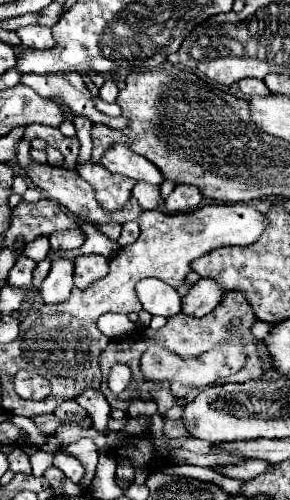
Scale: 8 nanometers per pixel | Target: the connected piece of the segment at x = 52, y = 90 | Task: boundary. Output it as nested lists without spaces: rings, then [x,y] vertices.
[[[23,73],[21,83],[35,89],[41,97],[55,97],[59,95],[73,111],[73,115],[85,115],[93,123],[105,123],[111,129],[125,129],[129,121],[125,117],[107,117],[99,113],[91,101],[91,93],[87,91],[79,73],[51,73],[51,75],[37,75],[37,73]]]

